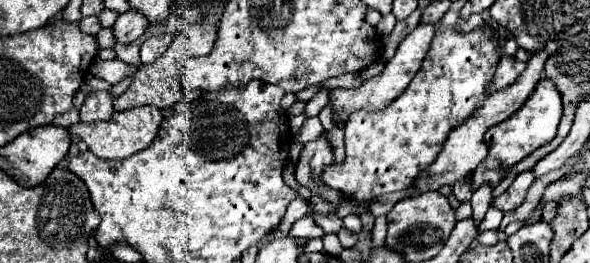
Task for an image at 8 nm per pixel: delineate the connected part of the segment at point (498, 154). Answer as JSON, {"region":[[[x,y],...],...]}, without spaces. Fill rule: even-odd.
{"region":[[[545,79],[539,81],[537,89],[529,97],[529,101],[521,107],[521,111],[517,111],[513,117],[491,127],[485,133],[485,143],[489,147],[489,153],[487,153],[487,159],[483,159],[479,163],[479,167],[471,173],[471,191],[477,191],[481,185],[497,187],[513,165],[523,161],[535,149],[551,143],[553,137],[557,135],[557,125],[559,125],[561,113],[563,113],[563,105],[559,105],[559,93],[557,93],[557,89],[553,89],[553,83],[545,81]]]}

